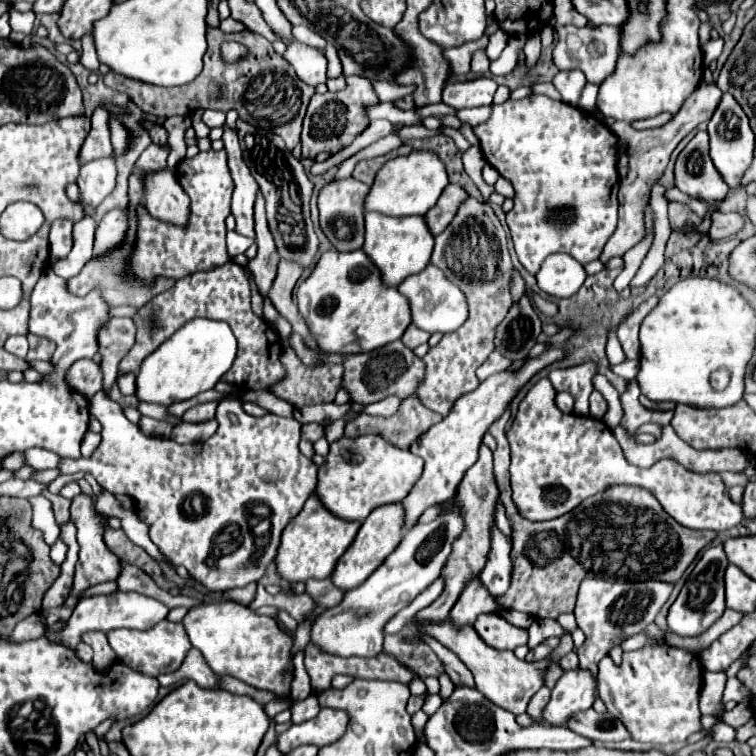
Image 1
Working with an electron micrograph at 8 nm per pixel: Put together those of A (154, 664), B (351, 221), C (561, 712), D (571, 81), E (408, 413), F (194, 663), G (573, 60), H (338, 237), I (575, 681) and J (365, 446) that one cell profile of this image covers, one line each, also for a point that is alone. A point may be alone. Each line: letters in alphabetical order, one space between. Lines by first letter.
A
B H
C I
D
E
F
G
J

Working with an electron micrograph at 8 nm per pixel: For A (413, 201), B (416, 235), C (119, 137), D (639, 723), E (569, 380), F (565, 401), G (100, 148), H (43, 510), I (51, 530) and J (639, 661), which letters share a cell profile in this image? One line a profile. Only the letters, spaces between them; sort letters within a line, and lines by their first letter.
A
B
C
D J
E
F
G
H I

